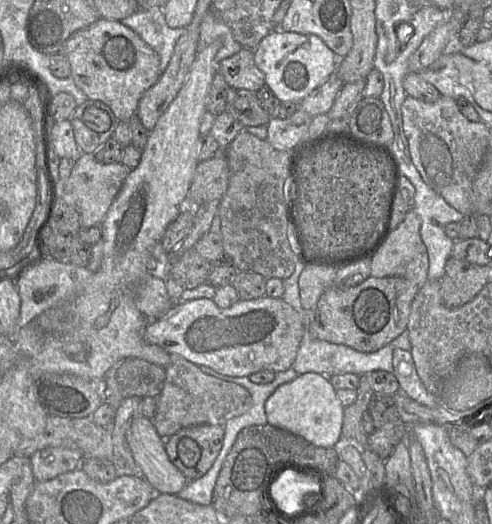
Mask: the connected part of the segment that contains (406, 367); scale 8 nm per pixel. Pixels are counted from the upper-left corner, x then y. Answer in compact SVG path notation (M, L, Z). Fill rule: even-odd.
M400 348L393 350L393 374L399 382L400 390L409 398L428 407L441 404L438 396L426 390L409 351Z

